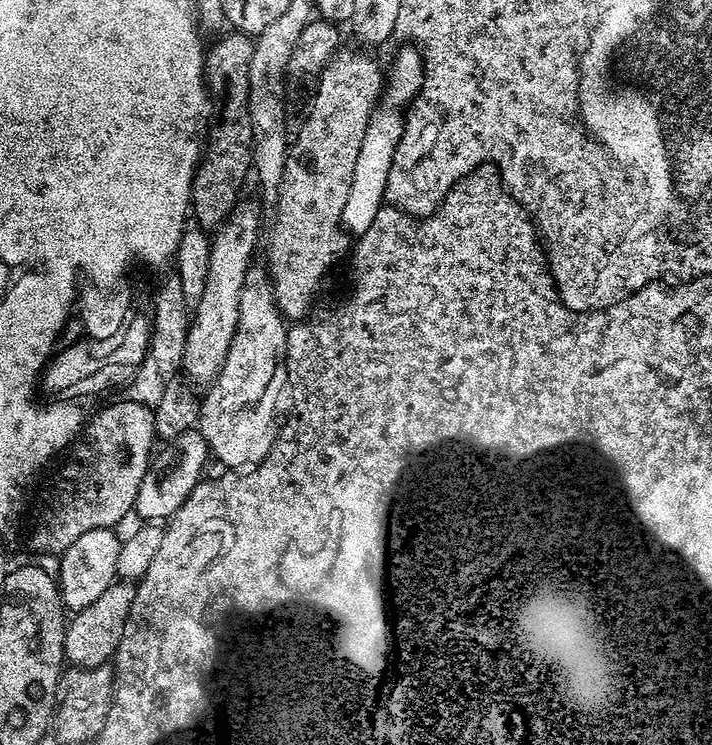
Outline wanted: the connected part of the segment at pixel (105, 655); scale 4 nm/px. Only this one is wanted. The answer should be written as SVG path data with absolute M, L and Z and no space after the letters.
M132 582L111 584L96 604L85 604L79 610L76 621L64 629L64 658L74 668L98 668L105 665L116 652L124 627L130 624L132 608L136 605L137 585Z

